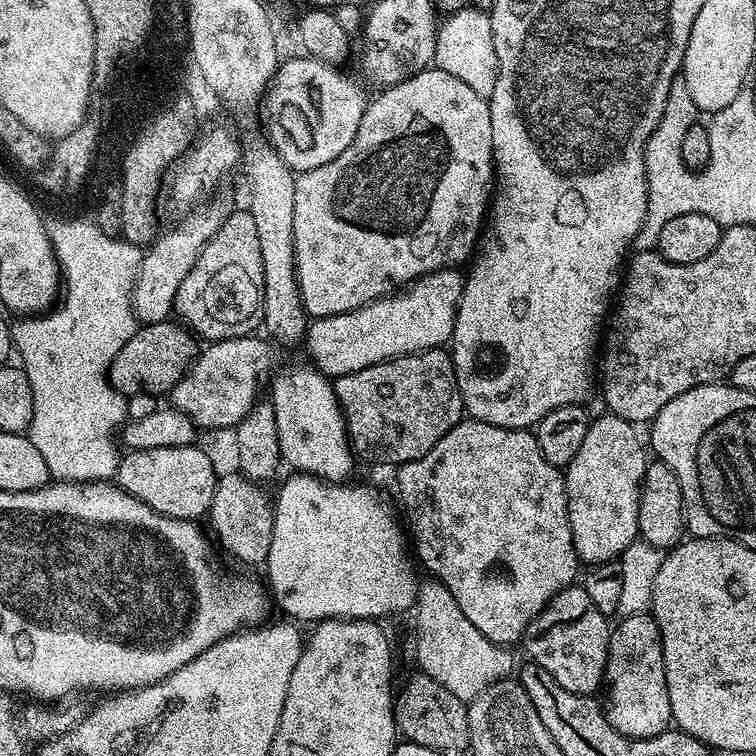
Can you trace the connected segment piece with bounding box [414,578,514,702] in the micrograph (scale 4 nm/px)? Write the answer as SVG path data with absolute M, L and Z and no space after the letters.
M428 578L425 584L423 581L417 587L415 612L416 660L420 663L417 664L419 671L434 678L434 682L439 682L441 686L446 686L446 690L450 690L450 694L454 694L454 698L470 702L474 698L478 698L478 694L482 694L482 690L486 690L494 682L513 675L514 664L512 668L512 656L508 653L511 651L505 645L490 642L490 638L486 638L486 634L482 634L482 630L478 630L478 626L473 626L470 618L466 618L466 614L462 614L462 610L458 610L458 602L454 602L454 594L450 594L450 590L446 590L446 586L439 580Z

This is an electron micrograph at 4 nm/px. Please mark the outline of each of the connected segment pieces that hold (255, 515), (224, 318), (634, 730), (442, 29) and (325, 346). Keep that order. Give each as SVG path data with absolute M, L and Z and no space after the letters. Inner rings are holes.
M233 470L225 476L223 473L216 481L214 498L206 517L207 523L212 523L211 535L218 544L220 539L219 547L224 547L234 559L241 560L244 564L263 565L270 554L274 508L260 488L263 487L259 483L249 480L239 471Z
M234 210L218 226L218 234L206 242L202 254L198 254L198 262L190 266L190 274L182 278L174 312L201 341L215 342L253 335L261 327L263 310L264 279L258 230L247 210Z
M648 614L626 616L619 622L621 624L617 628L615 625L608 637L608 661L602 685L606 715L610 726L614 726L614 730L618 730L624 736L635 740L654 738L669 731L673 723L670 694L666 694L660 627Z
M469 6L457 12L449 12L439 21L436 30L434 64L435 67L446 70L446 74L459 78L465 86L470 86L474 94L487 98L494 90L498 74L498 54L494 54L493 46L492 18L487 11Z
M455 267L443 268L428 276L395 291L391 296L383 296L381 300L370 302L361 308L355 308L342 314L322 316L313 319L302 341L302 347L308 351L311 363L329 378L345 376L358 370L366 370L366 366L381 364L393 360L396 356L411 356L414 352L425 352L431 348L447 345L452 339L454 322L458 314L458 302L462 298L464 276Z

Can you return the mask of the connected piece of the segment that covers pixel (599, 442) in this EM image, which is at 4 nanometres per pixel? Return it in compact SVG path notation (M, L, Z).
M603 414L591 421L586 430L586 438L578 454L563 469L566 498L568 499L568 521L572 535L572 549L585 565L595 566L619 561L620 555L638 539L638 506L640 505L640 485L648 468L649 457L644 457L646 444L640 441L637 425L620 416Z

